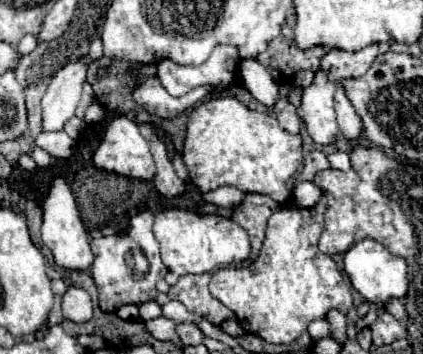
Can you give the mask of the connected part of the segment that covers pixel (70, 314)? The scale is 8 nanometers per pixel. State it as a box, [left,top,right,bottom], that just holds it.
[62,287,92,323]

